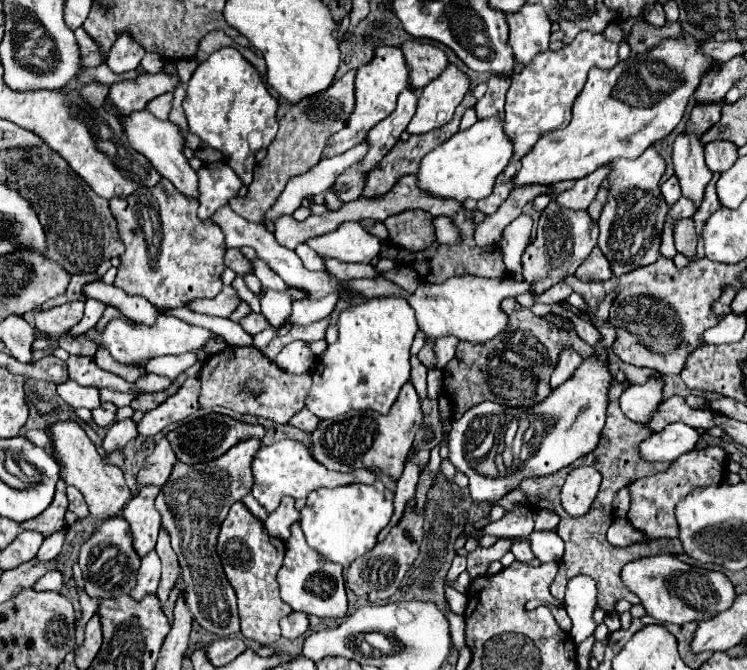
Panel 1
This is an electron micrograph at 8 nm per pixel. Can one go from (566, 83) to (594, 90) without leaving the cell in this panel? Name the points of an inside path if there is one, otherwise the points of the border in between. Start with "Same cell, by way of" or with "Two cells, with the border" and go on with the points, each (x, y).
Two cells, with the border (545, 134), (569, 125), (572, 119), (572, 108), (575, 99), (583, 90), (589, 71), (593, 67), (612, 69), (620, 60)

